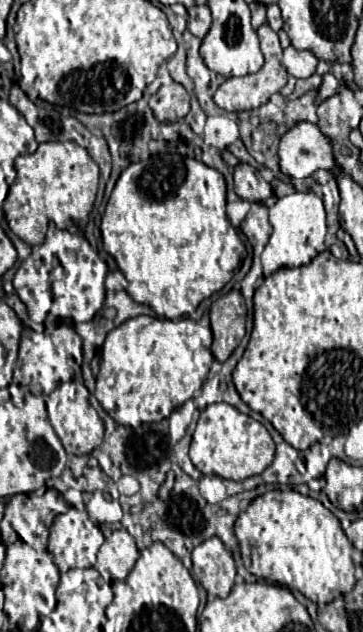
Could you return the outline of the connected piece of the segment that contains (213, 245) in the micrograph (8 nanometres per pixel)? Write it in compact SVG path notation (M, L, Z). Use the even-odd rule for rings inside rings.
M153 155L149 157L147 161L139 161L139 163L131 163L123 173L121 177L117 179L115 183L115 189L107 201L107 209L103 213L103 221L101 221L101 235L103 235L103 249L117 261L121 273L125 275L125 279L129 281L129 287L127 287L127 293L131 295L133 301L137 303L145 303L149 305L159 317L165 317L165 319L177 319L177 317L187 317L191 315L197 305L211 297L213 293L217 293L231 277L233 277L233 271L239 267L239 263L243 261L245 257L245 245L243 241L239 239L239 233L237 229L229 223L227 215L225 215L225 179L223 175L217 171L217 169L211 169L207 167L205 163L201 161L195 161L195 159L189 159L189 157L181 157L181 155Z

